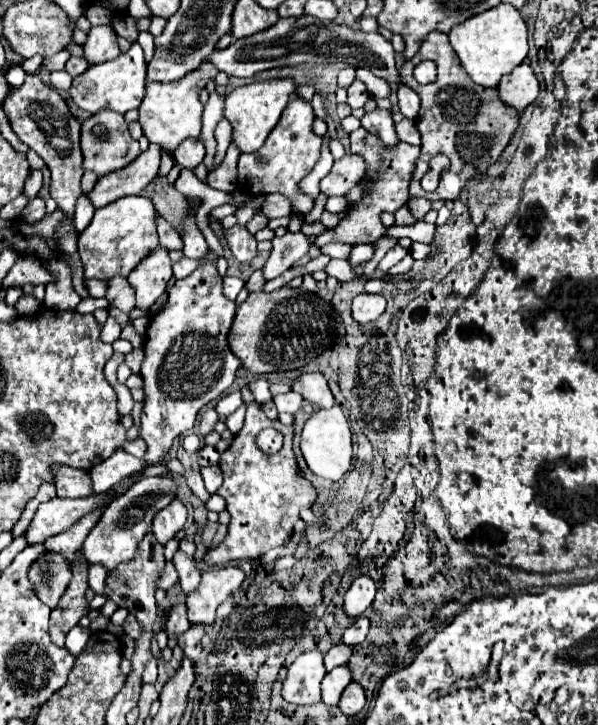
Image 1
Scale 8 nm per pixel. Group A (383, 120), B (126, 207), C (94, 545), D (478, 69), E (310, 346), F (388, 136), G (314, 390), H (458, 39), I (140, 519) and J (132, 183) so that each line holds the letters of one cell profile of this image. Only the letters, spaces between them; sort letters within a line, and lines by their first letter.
A F
B
C I
D H
E
G
J

